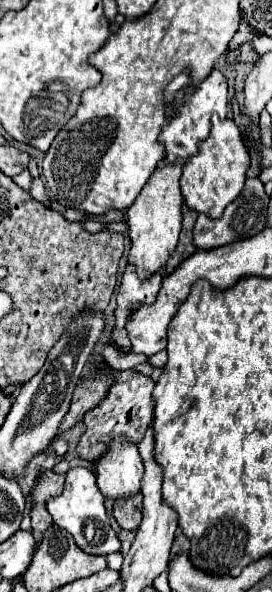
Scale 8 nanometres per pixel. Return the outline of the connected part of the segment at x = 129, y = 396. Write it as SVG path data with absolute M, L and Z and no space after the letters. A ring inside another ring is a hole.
M109 369L109 373L115 377L115 385L109 389L107 397L91 411L85 413L85 433L79 441L77 455L87 461L97 461L109 447L109 441L115 437L129 437L133 443L139 443L143 437L147 425L153 421L153 387L155 381L151 377L145 377L133 369L127 371L115 371Z

